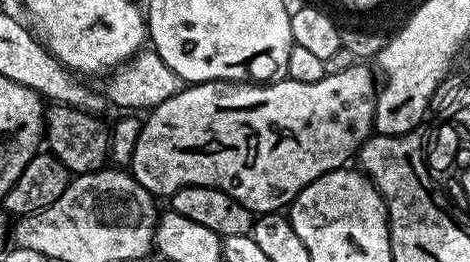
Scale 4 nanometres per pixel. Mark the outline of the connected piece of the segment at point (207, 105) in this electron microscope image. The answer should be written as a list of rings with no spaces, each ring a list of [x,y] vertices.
[[[352,62],[348,64],[348,69],[343,71],[342,74],[334,74],[333,76],[323,76],[318,82],[294,82],[287,78],[283,80],[277,80],[275,82],[269,82],[267,84],[254,84],[251,82],[237,82],[234,80],[211,80],[210,82],[202,82],[201,84],[188,84],[187,86],[181,87],[178,94],[174,94],[174,98],[166,98],[166,102],[162,102],[157,108],[151,109],[147,113],[148,121],[145,119],[140,125],[140,133],[138,134],[138,146],[134,146],[134,154],[132,155],[132,162],[130,165],[130,174],[142,185],[146,191],[151,192],[153,197],[171,198],[175,192],[182,190],[186,186],[210,186],[211,188],[217,188],[222,190],[226,194],[230,194],[230,198],[234,198],[234,202],[242,202],[242,206],[246,206],[246,210],[250,210],[254,214],[263,214],[265,212],[278,212],[287,209],[291,205],[292,199],[299,194],[303,188],[310,186],[310,182],[314,182],[318,178],[322,178],[328,172],[335,172],[338,168],[343,168],[349,162],[348,159],[353,159],[353,156],[360,151],[360,145],[368,139],[369,136],[373,135],[374,125],[372,119],[374,118],[374,110],[376,109],[376,94],[378,91],[378,80],[372,77],[373,69],[371,67],[363,68],[365,66],[360,62]]]

